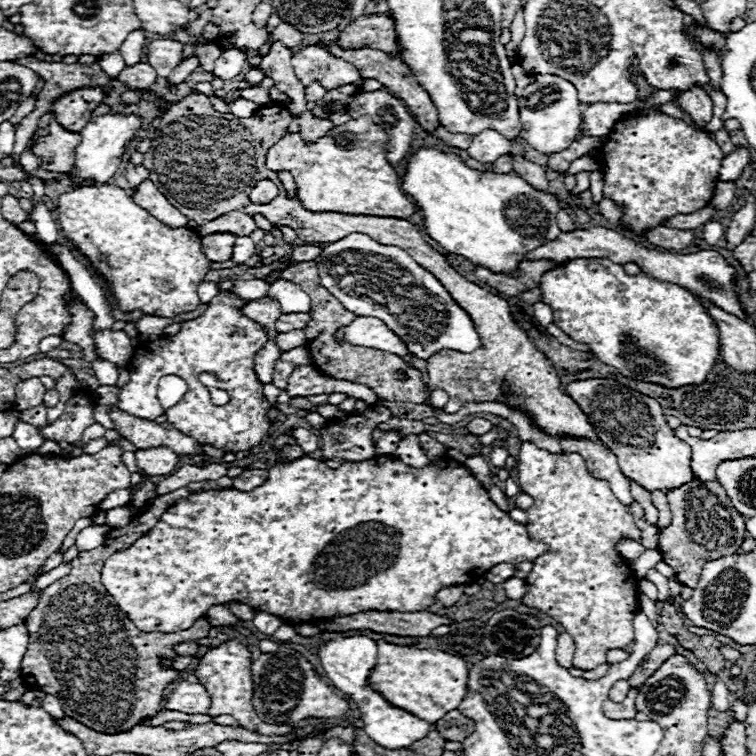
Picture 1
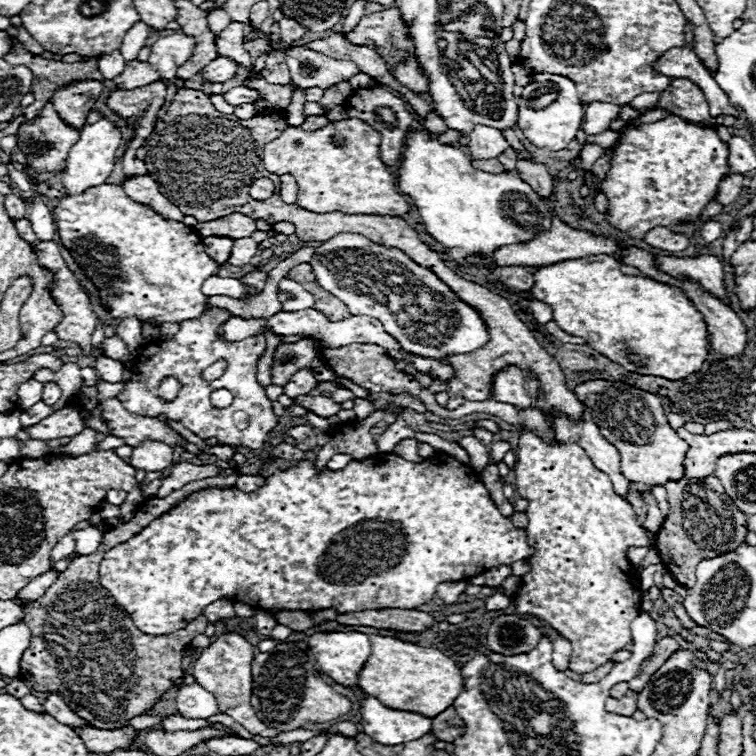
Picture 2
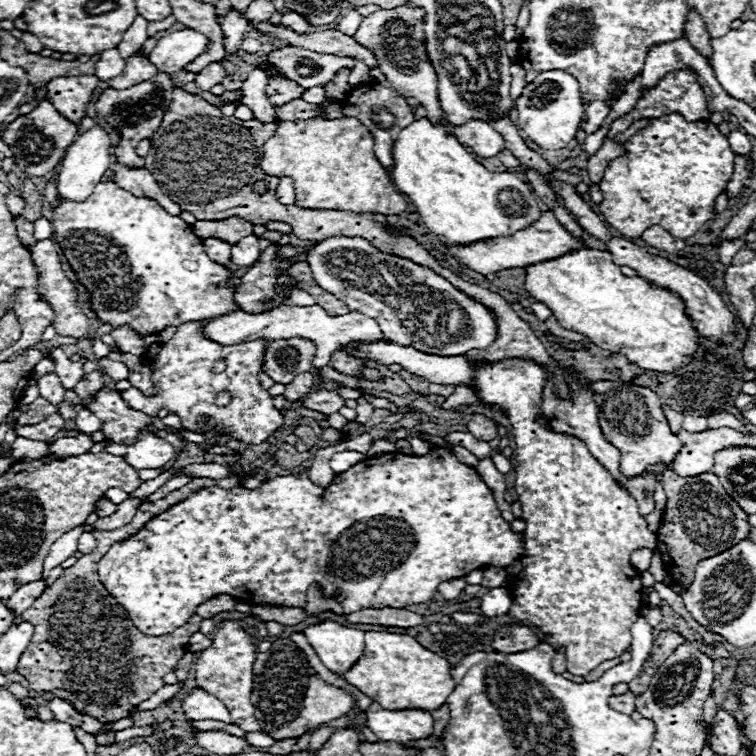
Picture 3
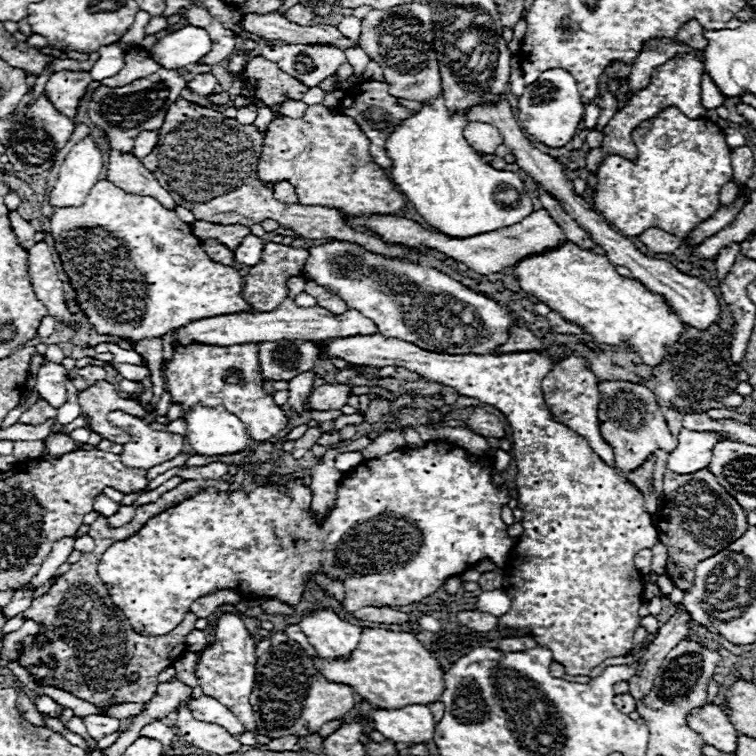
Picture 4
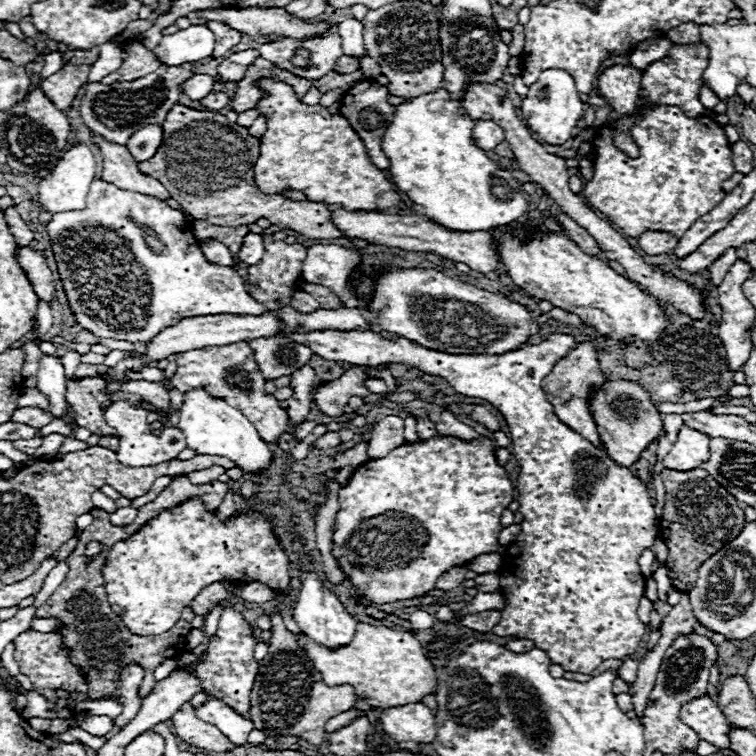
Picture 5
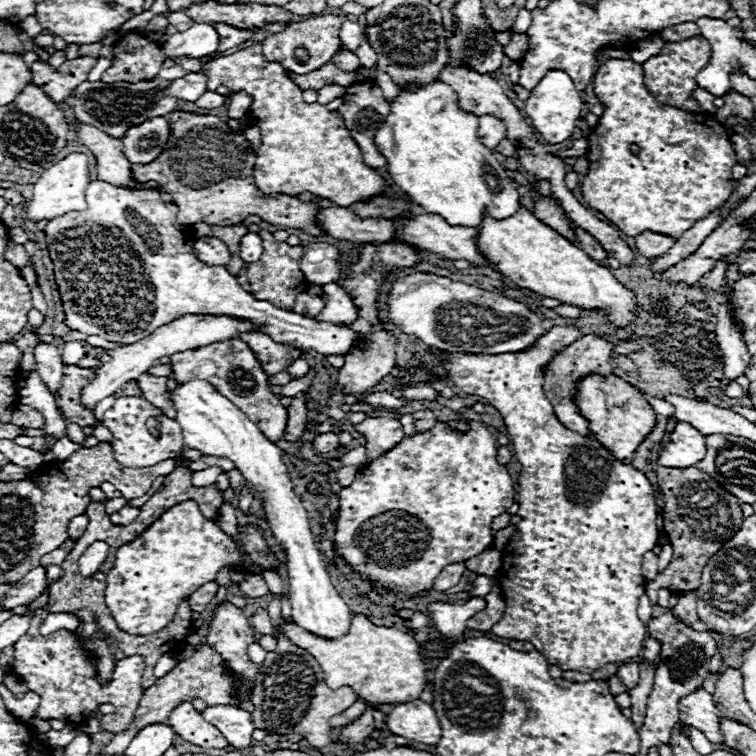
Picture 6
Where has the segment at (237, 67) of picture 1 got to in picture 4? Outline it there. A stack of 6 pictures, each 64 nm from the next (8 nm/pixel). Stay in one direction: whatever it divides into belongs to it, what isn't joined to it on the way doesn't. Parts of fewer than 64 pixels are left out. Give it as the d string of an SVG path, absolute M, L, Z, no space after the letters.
M204 72L204 74L198 74L198 76L196 76L188 86L190 86L192 92L208 96L208 94L212 94L212 90L214 90L216 84L218 84L216 76L214 76L212 72Z

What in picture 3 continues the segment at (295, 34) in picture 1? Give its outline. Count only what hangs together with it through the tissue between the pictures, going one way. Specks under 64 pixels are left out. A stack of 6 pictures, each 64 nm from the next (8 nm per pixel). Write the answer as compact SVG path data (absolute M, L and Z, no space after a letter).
M288 12L288 14L284 14L284 16L282 16L282 26L290 28L290 30L294 30L294 32L298 32L298 34L314 32L314 28L312 28L312 26L308 26L308 22L306 22L300 14L292 14L292 12Z

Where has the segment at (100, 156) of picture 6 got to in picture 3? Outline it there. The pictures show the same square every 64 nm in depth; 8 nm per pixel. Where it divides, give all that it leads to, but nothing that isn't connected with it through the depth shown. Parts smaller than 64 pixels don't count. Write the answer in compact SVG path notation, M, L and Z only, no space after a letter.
M112 164L114 170L114 182L128 190L132 196L136 198L152 198L156 200L160 206L164 206L164 210L172 216L180 216L180 206L176 206L162 190L160 184L152 178L152 174L146 168L126 168L122 164Z

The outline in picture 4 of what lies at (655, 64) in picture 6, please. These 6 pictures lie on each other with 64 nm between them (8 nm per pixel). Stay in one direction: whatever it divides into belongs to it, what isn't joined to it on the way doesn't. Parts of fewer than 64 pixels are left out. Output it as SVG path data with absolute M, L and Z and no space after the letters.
M696 52L696 54L682 54L680 58L670 60L668 64L656 68L654 78L650 82L650 86L642 92L638 92L630 104L626 108L622 108L620 112L614 114L614 118L608 122L608 126L604 128L604 142L600 148L594 148L588 152L586 158L586 170L596 174L600 168L600 162L608 156L608 154L618 154L624 156L628 160L636 158L636 146L632 146L632 138L630 132L644 120L656 116L658 112L662 112L668 106L678 108L682 114L686 114L688 118L696 120L696 118L704 118L706 116L706 108L702 106L702 96L700 96L700 78L704 74L704 52Z

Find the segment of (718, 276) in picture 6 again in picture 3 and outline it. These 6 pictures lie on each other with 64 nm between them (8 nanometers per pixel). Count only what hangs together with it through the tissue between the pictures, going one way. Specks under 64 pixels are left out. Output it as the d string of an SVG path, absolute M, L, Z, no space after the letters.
M740 236L740 238L734 238L734 240L728 240L728 242L722 242L720 244L720 264L724 268L728 268L732 264L732 258L736 254L736 250L740 250L740 246L746 244L746 236Z

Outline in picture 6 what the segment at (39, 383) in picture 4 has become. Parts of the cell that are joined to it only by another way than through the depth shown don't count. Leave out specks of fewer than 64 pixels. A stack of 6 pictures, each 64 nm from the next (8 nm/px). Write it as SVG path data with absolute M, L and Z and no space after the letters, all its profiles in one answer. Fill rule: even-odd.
M40 344L34 350L36 356L36 370L42 378L42 382L46 384L46 388L56 396L60 382L62 382L62 360L60 360L60 352L54 344ZM58 408L58 412L60 412L60 416L66 420L66 425L67 425L67 436L69 437L70 440L72 440L75 443L80 443L83 444L86 437L83 433L83 429L78 426L75 423L72 423L66 416L64 416L64 412Z

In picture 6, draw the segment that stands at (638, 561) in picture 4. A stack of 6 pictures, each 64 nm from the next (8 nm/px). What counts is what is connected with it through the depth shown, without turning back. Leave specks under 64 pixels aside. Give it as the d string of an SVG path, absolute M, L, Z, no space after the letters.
M654 552L644 554L642 558L642 574L646 580L652 580L658 576L658 556Z

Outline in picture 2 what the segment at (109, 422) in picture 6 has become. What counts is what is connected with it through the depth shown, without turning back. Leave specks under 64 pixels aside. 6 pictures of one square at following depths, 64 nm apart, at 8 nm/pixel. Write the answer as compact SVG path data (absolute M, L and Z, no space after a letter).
M144 442L144 446L132 448L132 466L144 472L160 472L172 468L174 450L164 442Z

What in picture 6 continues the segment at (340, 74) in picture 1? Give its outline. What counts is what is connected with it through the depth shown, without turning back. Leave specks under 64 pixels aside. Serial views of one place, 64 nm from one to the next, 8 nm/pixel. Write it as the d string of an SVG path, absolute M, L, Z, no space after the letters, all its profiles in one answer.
M326 14L326 16L314 16L304 22L292 22L292 26L286 26L282 32L268 36L262 42L264 58L272 62L280 62L284 68L288 68L294 74L310 74L318 68L322 68L326 62L332 62L332 58L340 52L340 26L342 18Z

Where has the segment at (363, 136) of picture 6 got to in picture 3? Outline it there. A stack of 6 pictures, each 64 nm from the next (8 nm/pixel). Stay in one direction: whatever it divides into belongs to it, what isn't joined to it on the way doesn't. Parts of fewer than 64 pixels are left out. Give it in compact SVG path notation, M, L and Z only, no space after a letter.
M366 84L366 86L352 90L348 98L344 98L342 108L346 116L358 118L360 122L364 122L364 126L368 126L368 130L372 130L372 136L376 138L376 158L380 158L380 162L384 162L386 168L392 166L394 164L394 156L392 156L394 142L400 130L404 130L410 122L414 122L414 114L406 98L402 98L400 94L396 94L392 88L384 84Z

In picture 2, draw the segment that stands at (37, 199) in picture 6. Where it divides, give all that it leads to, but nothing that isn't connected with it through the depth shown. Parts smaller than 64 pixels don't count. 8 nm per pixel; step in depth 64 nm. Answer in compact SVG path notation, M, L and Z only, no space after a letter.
M102 118L94 124L86 124L80 130L80 140L70 148L68 166L62 172L66 192L68 194L82 194L82 190L86 190L86 188L100 186L112 174L112 170L116 166L116 160L118 160L116 152L120 148L120 142L122 142L122 132L114 122Z

